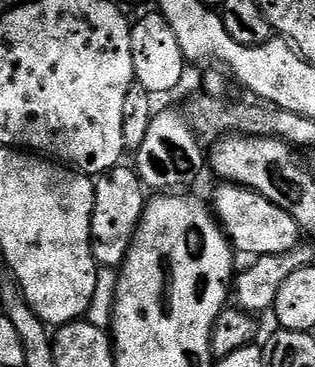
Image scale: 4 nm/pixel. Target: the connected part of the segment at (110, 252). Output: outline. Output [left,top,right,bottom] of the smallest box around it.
[91,166,148,269]

